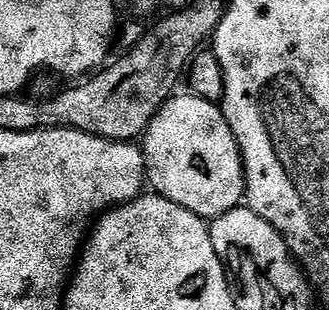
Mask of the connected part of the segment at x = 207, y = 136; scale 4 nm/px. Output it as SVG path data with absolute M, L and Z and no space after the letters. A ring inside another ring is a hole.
M184 93L168 99L141 139L150 190L210 221L240 206L245 199L243 158L237 141L216 104Z

